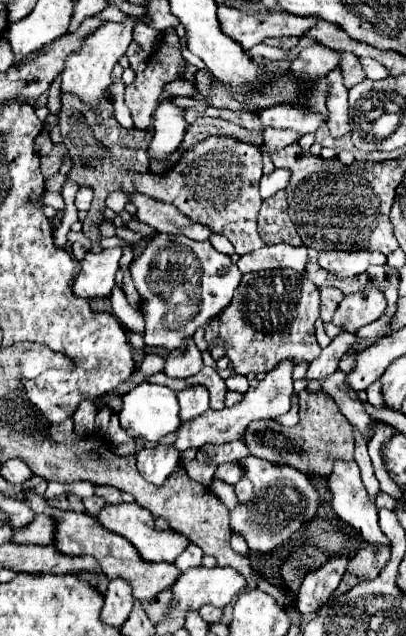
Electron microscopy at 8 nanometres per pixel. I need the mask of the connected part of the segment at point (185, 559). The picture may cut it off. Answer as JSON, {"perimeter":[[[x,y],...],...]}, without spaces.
{"perimeter":[[[190,545],[190,547],[186,547],[186,551],[176,559],[176,567],[184,573],[184,571],[188,571],[190,567],[200,567],[200,561],[202,561],[202,549],[198,549],[198,545]]]}

